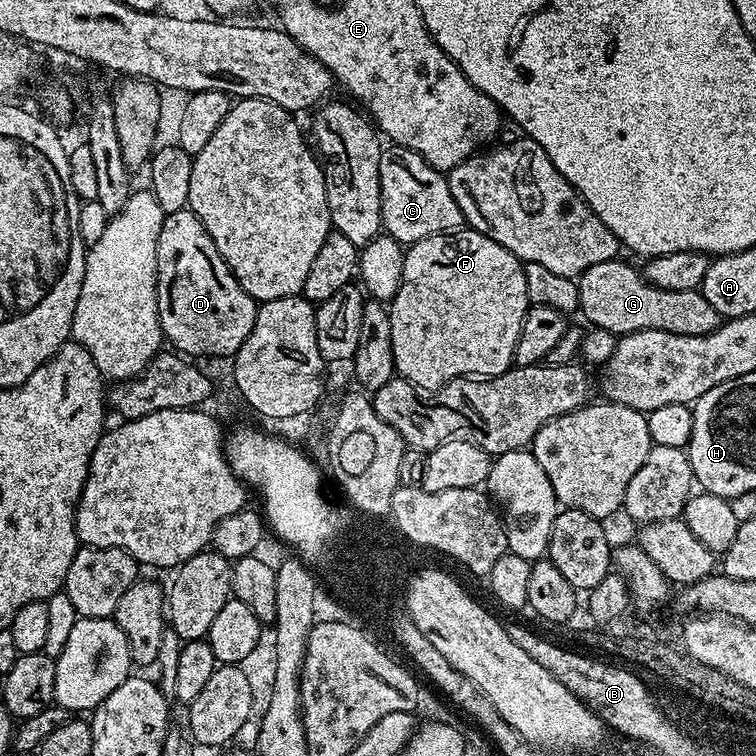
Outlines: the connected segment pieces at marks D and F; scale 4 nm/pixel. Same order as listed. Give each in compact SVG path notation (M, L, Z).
M192 209L167 213L157 246L157 312L163 339L188 358L231 357L246 342L256 322L257 307L257 301L242 290Z
M464 226L459 230L445 232L438 236L427 236L418 242L409 244L404 252L401 282L397 288L397 292L392 296L390 307L388 308L396 372L403 379L418 385L419 388L440 388L450 380L459 380L461 378L500 376L502 373L507 372L509 368L513 367L515 346L519 340L524 317L529 307L530 301L528 299L528 291L526 290L524 264L513 252L506 250L502 246L498 246L498 242L486 238L481 232L475 232L472 228Z

